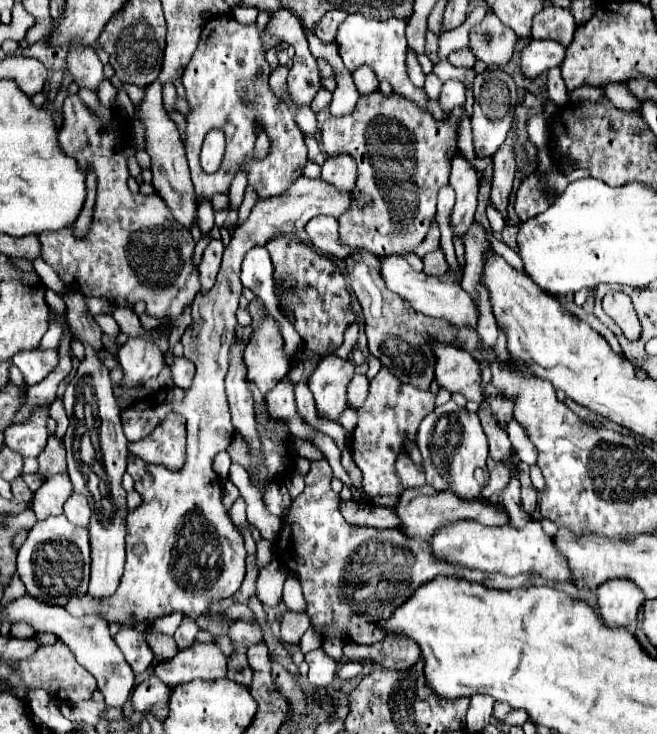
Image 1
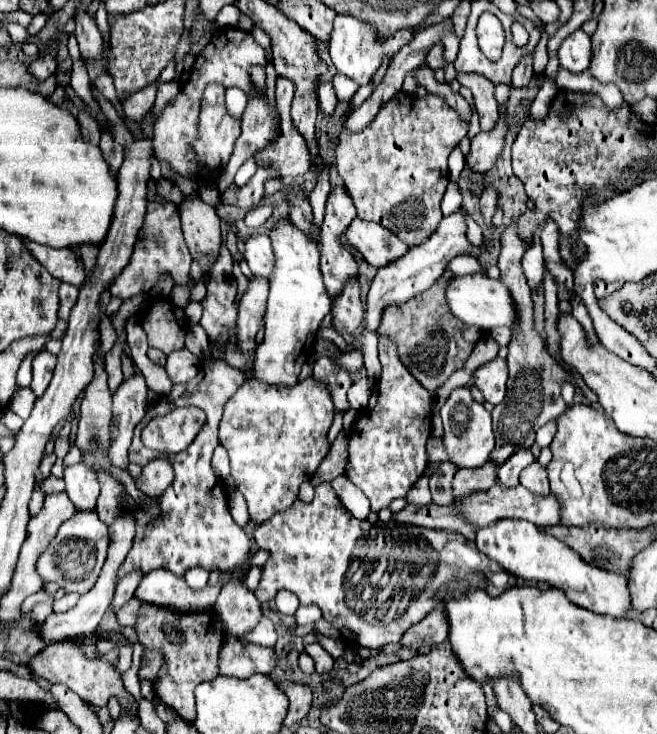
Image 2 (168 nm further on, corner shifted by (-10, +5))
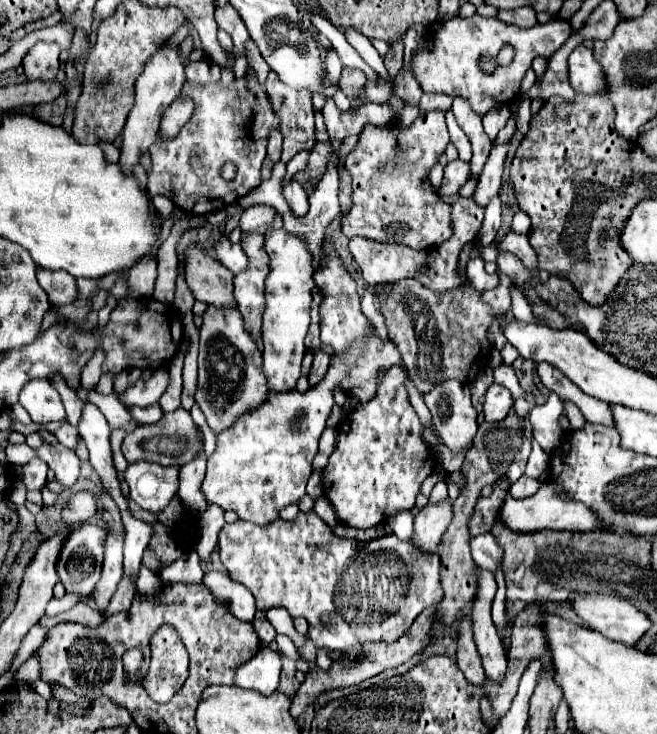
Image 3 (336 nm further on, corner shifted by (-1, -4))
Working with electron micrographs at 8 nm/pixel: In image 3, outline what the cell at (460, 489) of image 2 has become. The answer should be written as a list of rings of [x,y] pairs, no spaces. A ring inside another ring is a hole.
[[[445,498],[437,504],[427,504],[419,510],[415,518],[415,532],[411,536],[413,546],[417,546],[423,552],[437,552],[437,546],[447,530],[447,524],[451,524],[453,518],[453,500]]]

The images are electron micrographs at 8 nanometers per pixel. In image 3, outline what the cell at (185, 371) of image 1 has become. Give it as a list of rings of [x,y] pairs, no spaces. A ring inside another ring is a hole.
[[[165,366],[157,368],[147,380],[137,380],[131,388],[125,390],[123,394],[123,402],[125,406],[151,406],[157,404],[159,398],[163,396],[163,392],[167,390],[167,382],[169,382],[169,370]]]

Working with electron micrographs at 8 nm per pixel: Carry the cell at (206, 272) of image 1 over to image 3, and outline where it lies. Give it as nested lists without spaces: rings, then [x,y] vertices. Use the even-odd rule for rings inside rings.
[[[207,306],[199,332],[199,382],[195,400],[207,416],[207,424],[219,434],[223,428],[231,426],[243,410],[251,410],[263,402],[269,388],[261,372],[261,352],[245,330],[239,310],[231,310],[229,306]]]

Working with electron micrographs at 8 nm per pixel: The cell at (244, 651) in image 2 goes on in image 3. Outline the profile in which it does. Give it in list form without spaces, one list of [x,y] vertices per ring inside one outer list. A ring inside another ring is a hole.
[[[261,646],[251,662],[245,662],[235,670],[235,684],[241,688],[253,688],[263,694],[277,690],[281,672],[281,656],[269,646]]]

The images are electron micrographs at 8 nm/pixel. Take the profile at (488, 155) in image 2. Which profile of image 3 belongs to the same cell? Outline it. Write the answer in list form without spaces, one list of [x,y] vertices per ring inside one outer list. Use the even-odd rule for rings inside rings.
[[[453,160],[445,166],[445,176],[439,188],[441,196],[451,196],[457,194],[459,188],[471,178],[471,164],[463,160]]]

